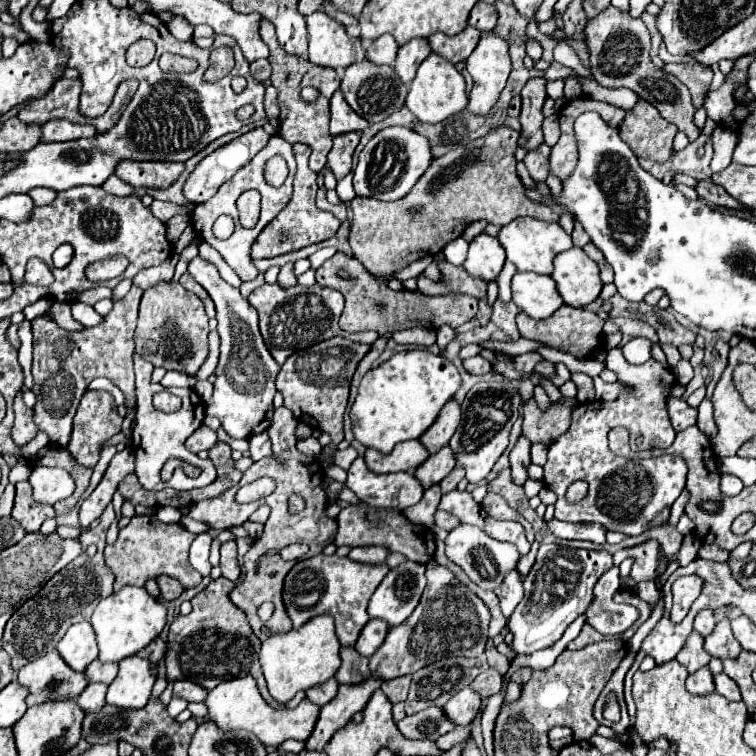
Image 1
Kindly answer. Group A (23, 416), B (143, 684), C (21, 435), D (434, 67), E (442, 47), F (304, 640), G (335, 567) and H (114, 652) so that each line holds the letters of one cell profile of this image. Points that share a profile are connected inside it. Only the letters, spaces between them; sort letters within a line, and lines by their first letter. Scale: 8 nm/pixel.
A C
B
D
E
F
G
H

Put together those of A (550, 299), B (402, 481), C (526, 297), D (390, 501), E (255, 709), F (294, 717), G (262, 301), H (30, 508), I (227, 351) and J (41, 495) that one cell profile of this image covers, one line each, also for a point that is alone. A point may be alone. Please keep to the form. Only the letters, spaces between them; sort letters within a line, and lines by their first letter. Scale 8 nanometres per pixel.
A C
B D
E F
G
H
I
J

